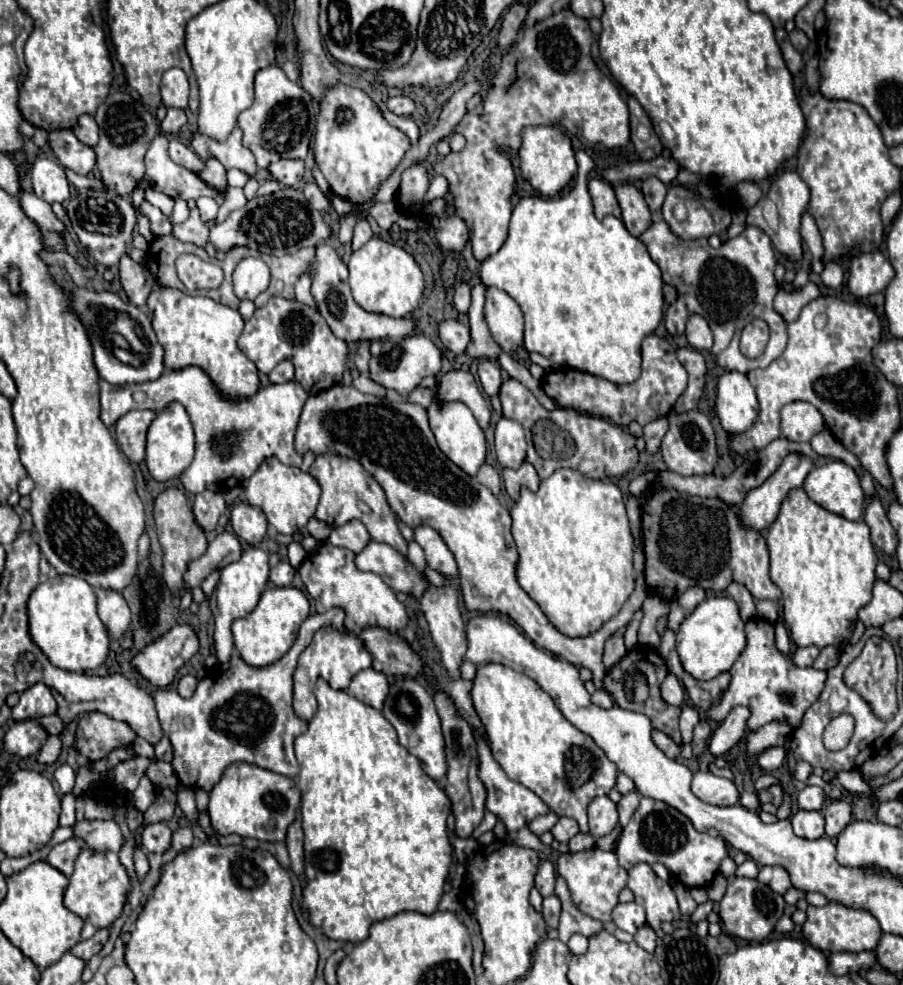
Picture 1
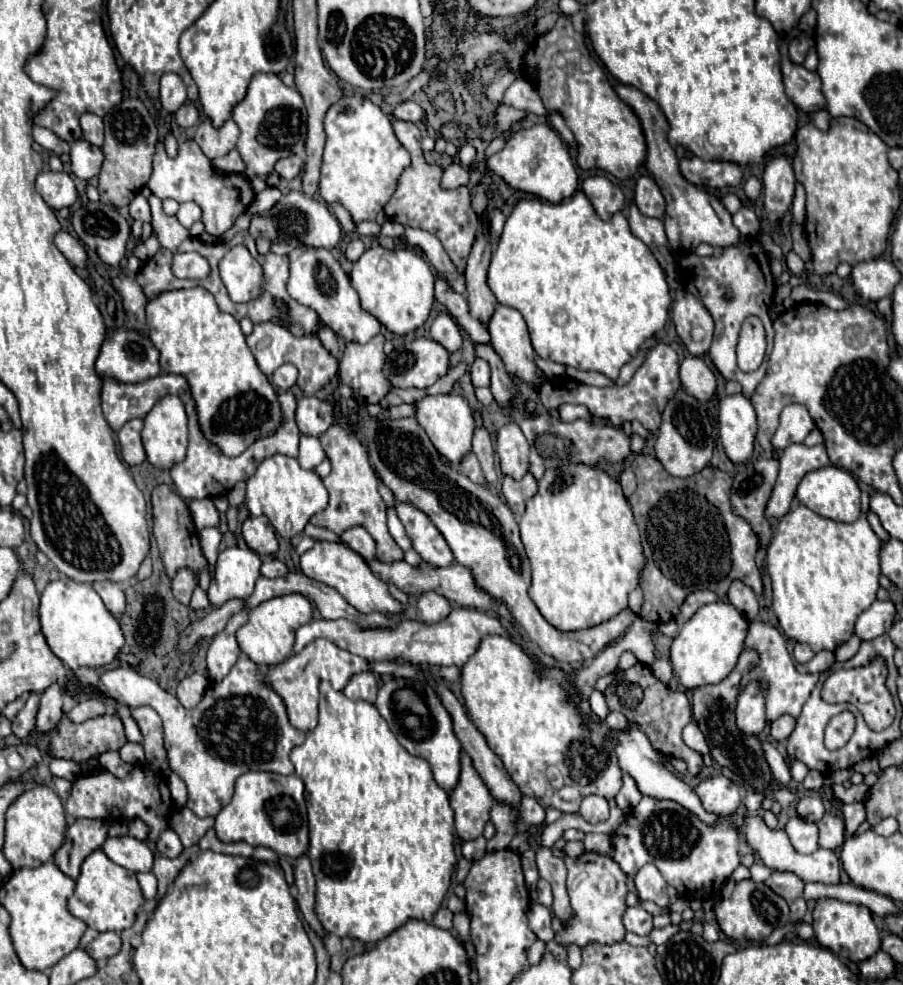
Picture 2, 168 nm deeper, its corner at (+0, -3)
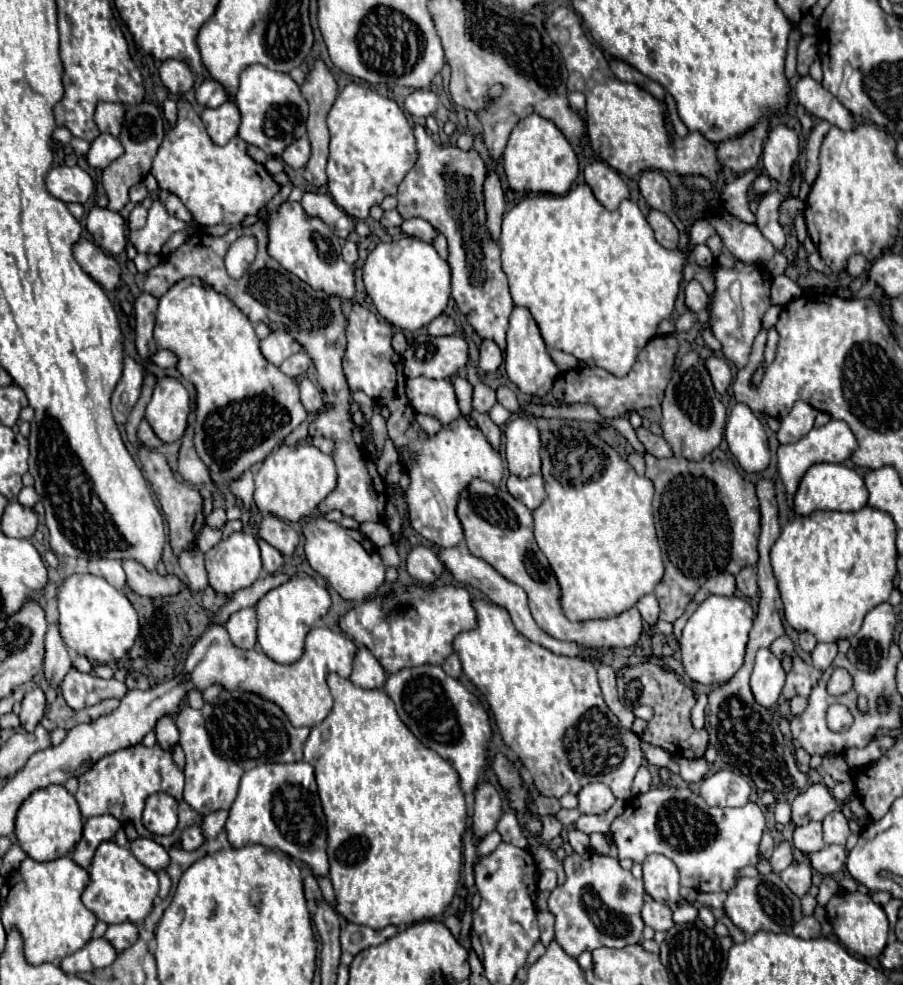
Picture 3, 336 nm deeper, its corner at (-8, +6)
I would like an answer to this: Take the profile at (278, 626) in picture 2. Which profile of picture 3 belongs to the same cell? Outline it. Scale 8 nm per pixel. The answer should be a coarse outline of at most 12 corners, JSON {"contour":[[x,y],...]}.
{"contour":[[294,575],[258,601],[258,645],[276,663],[304,653],[330,593]]}

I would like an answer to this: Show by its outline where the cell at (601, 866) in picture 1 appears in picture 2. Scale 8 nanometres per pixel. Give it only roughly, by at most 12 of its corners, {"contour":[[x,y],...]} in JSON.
{"contour":[[564,856],[564,946],[622,942],[628,876],[610,856]]}

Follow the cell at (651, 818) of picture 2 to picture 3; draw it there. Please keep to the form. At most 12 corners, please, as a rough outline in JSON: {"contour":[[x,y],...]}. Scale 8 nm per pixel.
{"contour":[[688,787],[634,797],[608,837],[620,859],[670,857],[682,887],[732,891],[758,863],[756,803]]}

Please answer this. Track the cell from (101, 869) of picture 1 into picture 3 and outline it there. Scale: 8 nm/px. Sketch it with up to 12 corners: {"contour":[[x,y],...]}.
{"contour":[[104,841],[82,903],[104,923],[152,911],[158,877]]}

